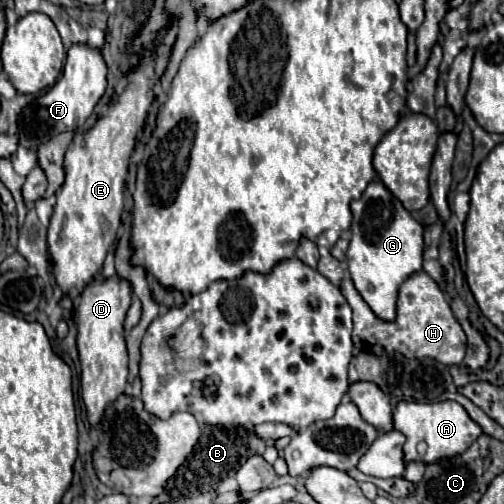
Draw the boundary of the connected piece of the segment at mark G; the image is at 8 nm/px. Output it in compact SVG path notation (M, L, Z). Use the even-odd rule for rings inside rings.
M373 180L359 200L351 202L351 212L353 222L347 248L351 280L379 318L393 320L401 282L421 270L423 264L423 226L411 218L393 194L389 194L381 180Z

